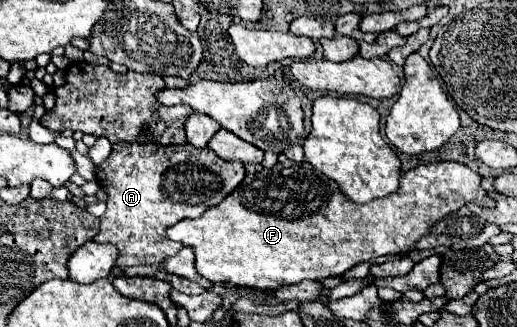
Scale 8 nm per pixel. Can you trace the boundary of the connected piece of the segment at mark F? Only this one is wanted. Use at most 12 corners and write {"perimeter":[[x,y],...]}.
{"perimeter":[[441,161],[353,203],[275,163],[167,239],[211,283],[267,289],[407,253],[447,213],[491,207]]}

